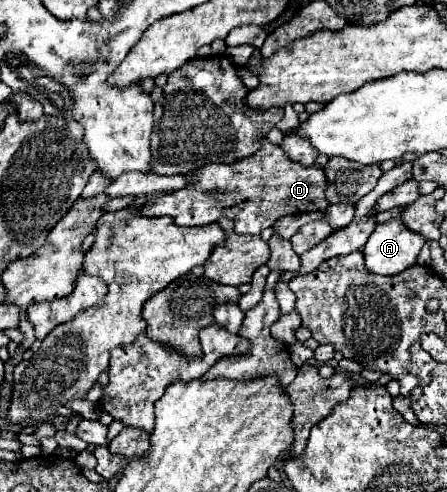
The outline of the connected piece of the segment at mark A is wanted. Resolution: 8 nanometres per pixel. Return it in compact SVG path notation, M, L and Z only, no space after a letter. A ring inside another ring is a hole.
M399 218L377 224L363 248L367 270L373 274L399 274L413 264L427 240L411 230Z

